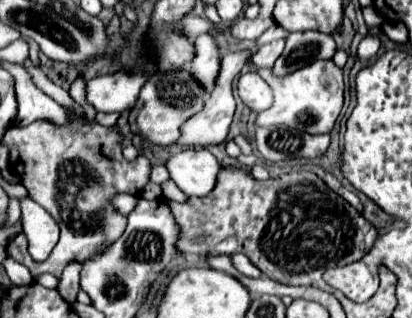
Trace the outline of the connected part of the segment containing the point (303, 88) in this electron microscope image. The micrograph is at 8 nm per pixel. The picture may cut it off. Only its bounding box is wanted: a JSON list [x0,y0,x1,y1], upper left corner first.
[248,59,344,135]

